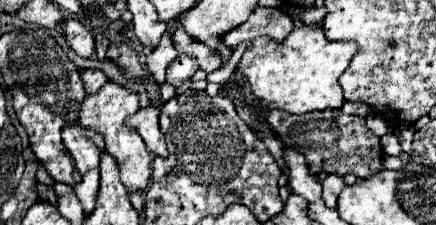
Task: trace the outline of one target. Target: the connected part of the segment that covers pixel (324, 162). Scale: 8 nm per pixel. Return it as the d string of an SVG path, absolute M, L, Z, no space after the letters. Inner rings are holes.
M273 110L273 112L269 112L267 114L267 122L269 122L269 126L279 134L279 138L287 144L287 146L291 146L291 148L297 148L297 150L303 150L303 154L305 154L305 160L307 160L307 166L309 166L309 172L311 174L321 174L321 172L325 172L325 174L337 174L337 176L345 176L345 174L355 174L357 178L369 178L369 176L373 176L373 174L377 174L383 166L383 148L381 148L381 142L379 142L379 138L371 132L371 130L367 130L367 126L365 126L365 118L361 118L361 116L347 116L347 114L343 114L343 112L335 112L335 110L325 110L325 112L311 112L311 114L301 114L301 116L295 116L295 114L285 114L285 112L279 112L279 110ZM335 116L335 120L337 120L337 126L339 126L339 130L341 130L341 138L337 140L337 144L333 144L333 148L327 148L327 146L323 146L323 118L333 118Z

